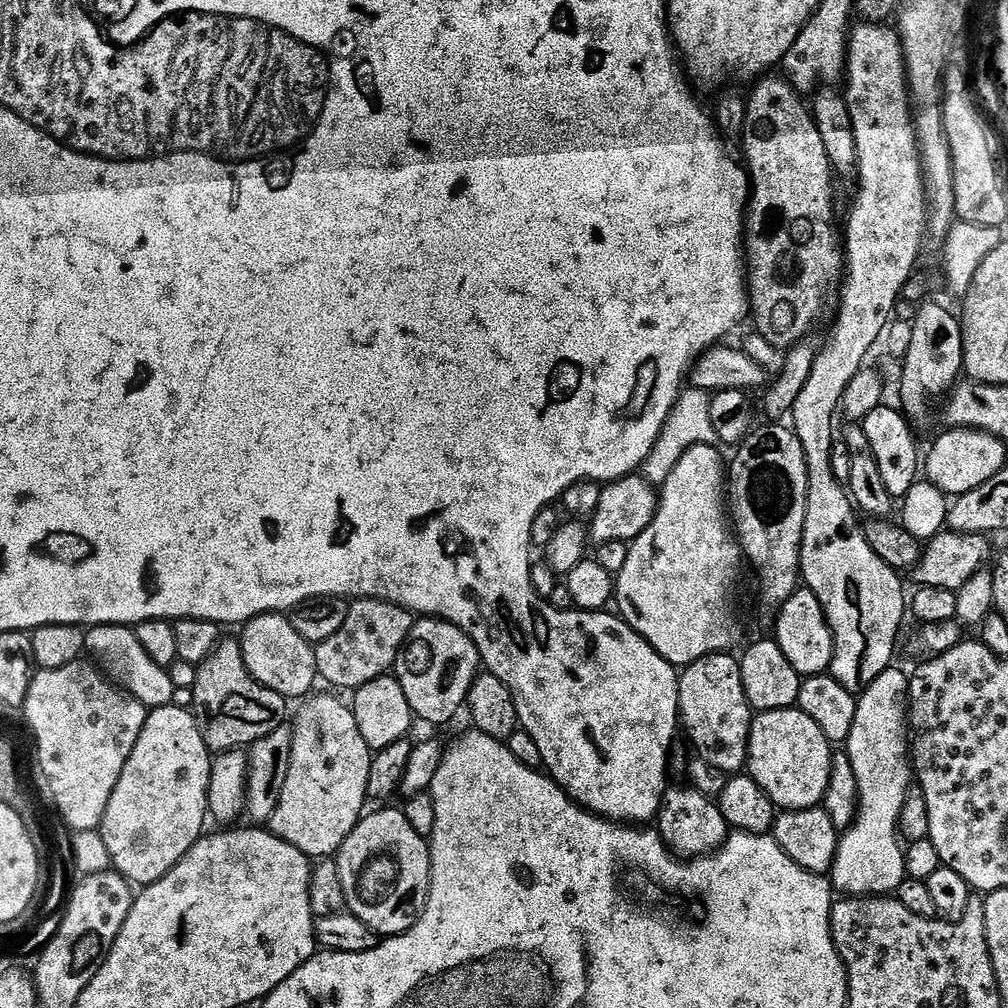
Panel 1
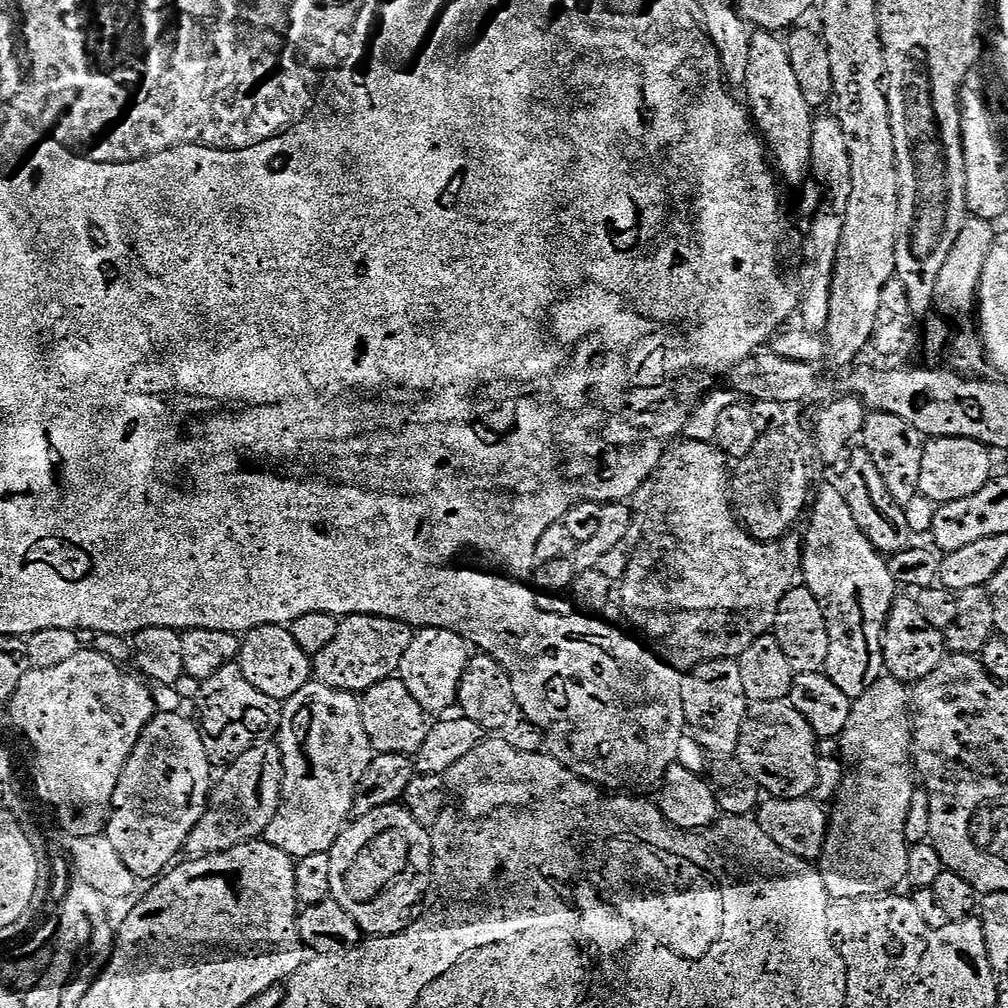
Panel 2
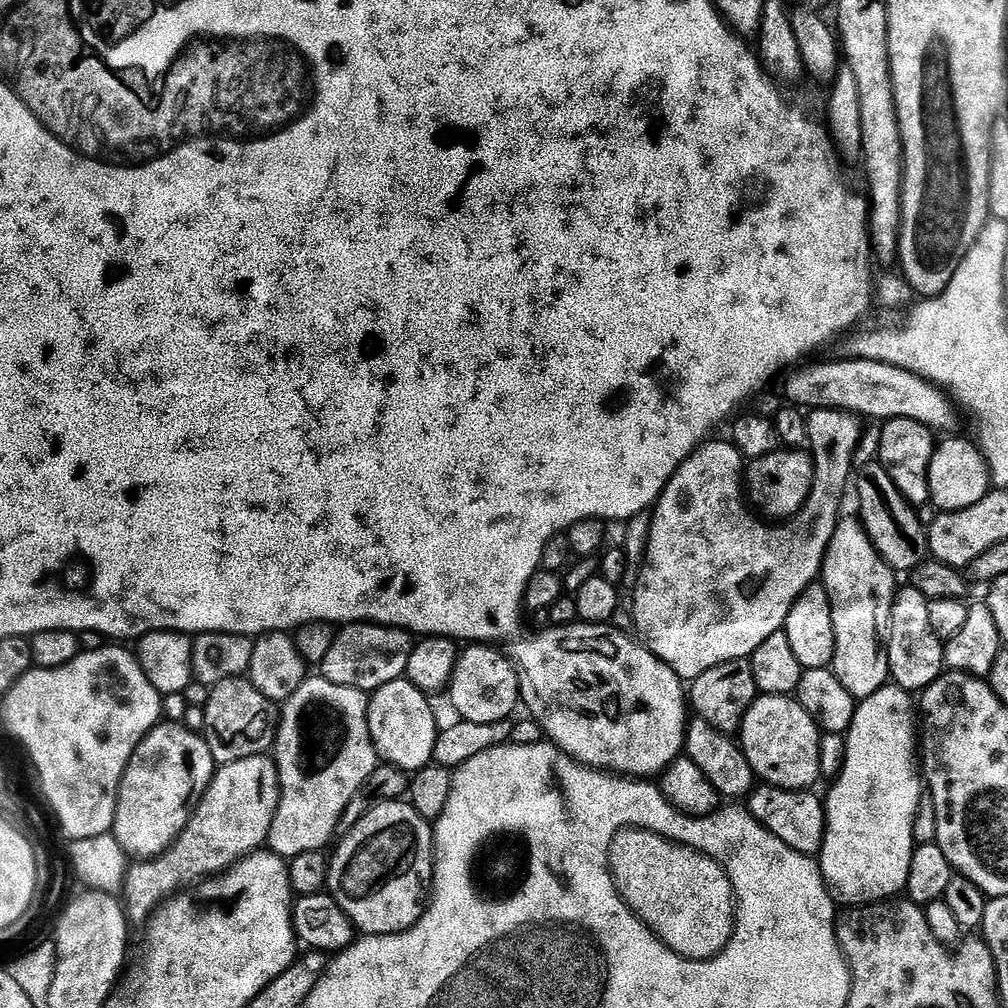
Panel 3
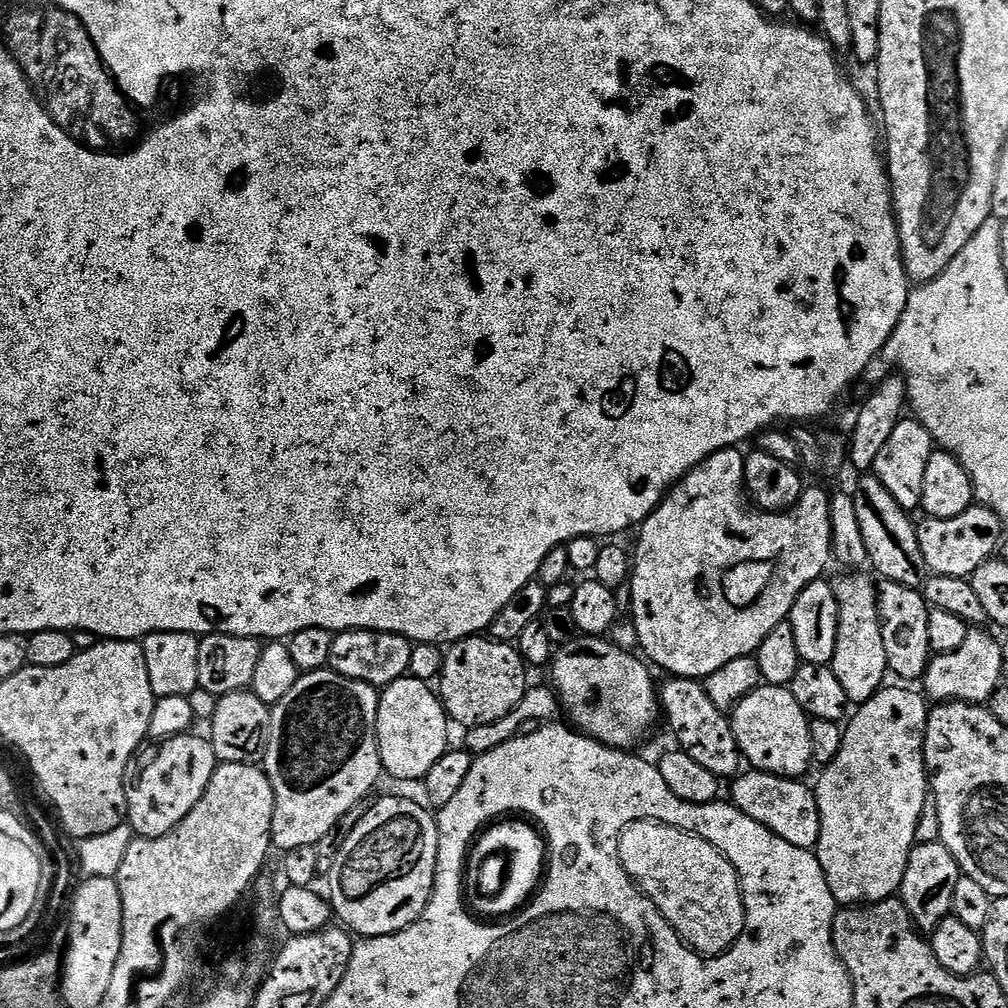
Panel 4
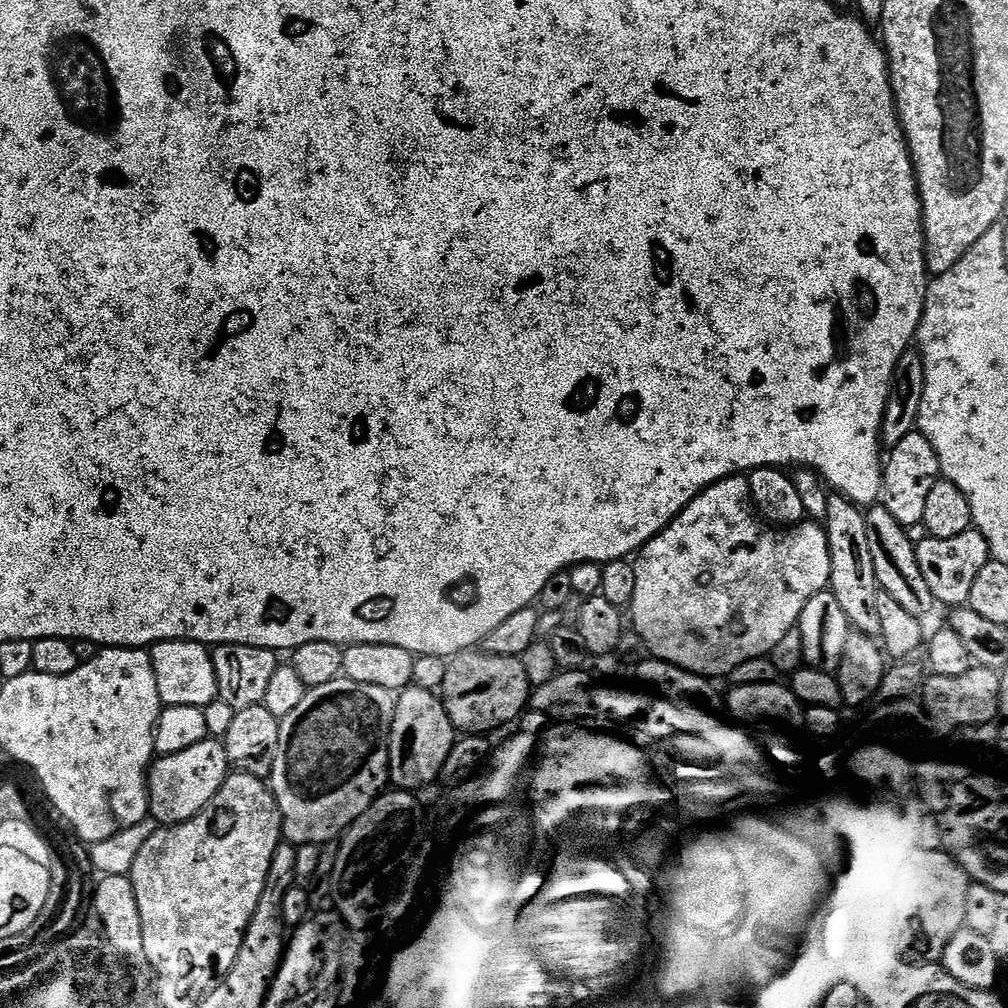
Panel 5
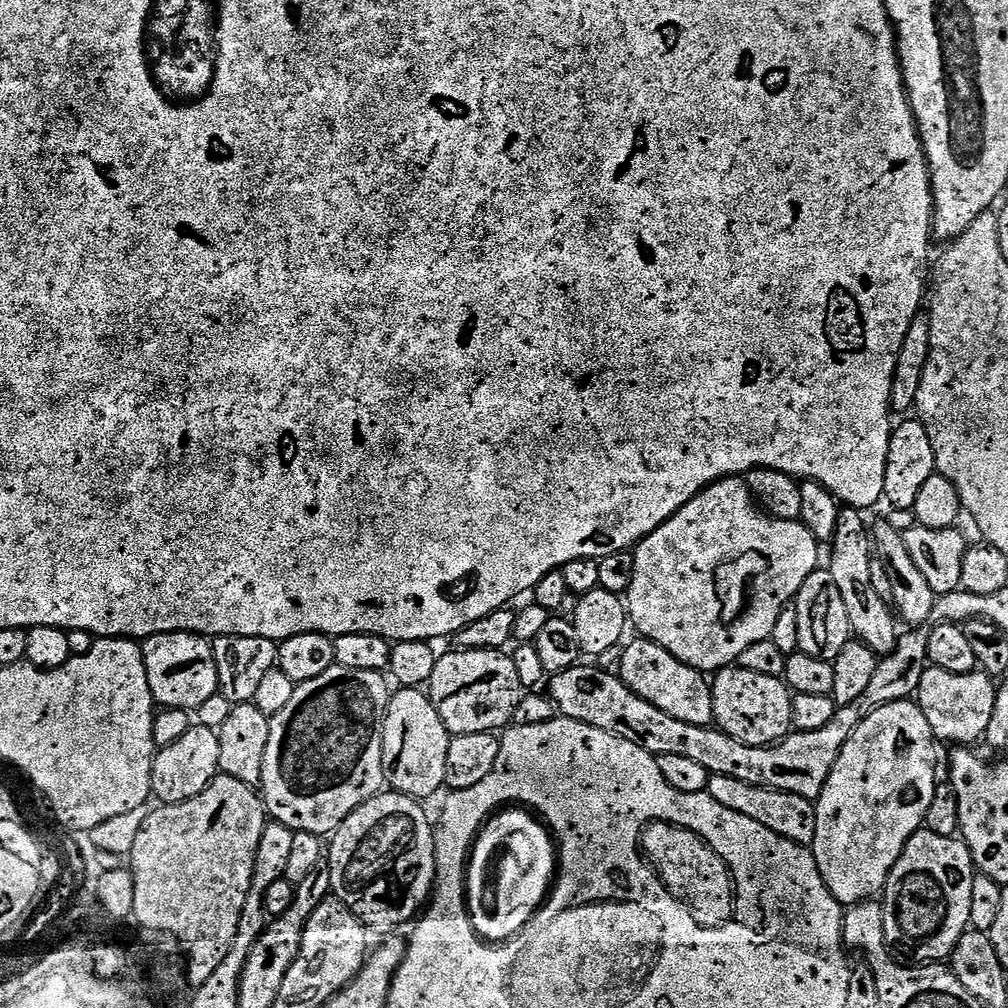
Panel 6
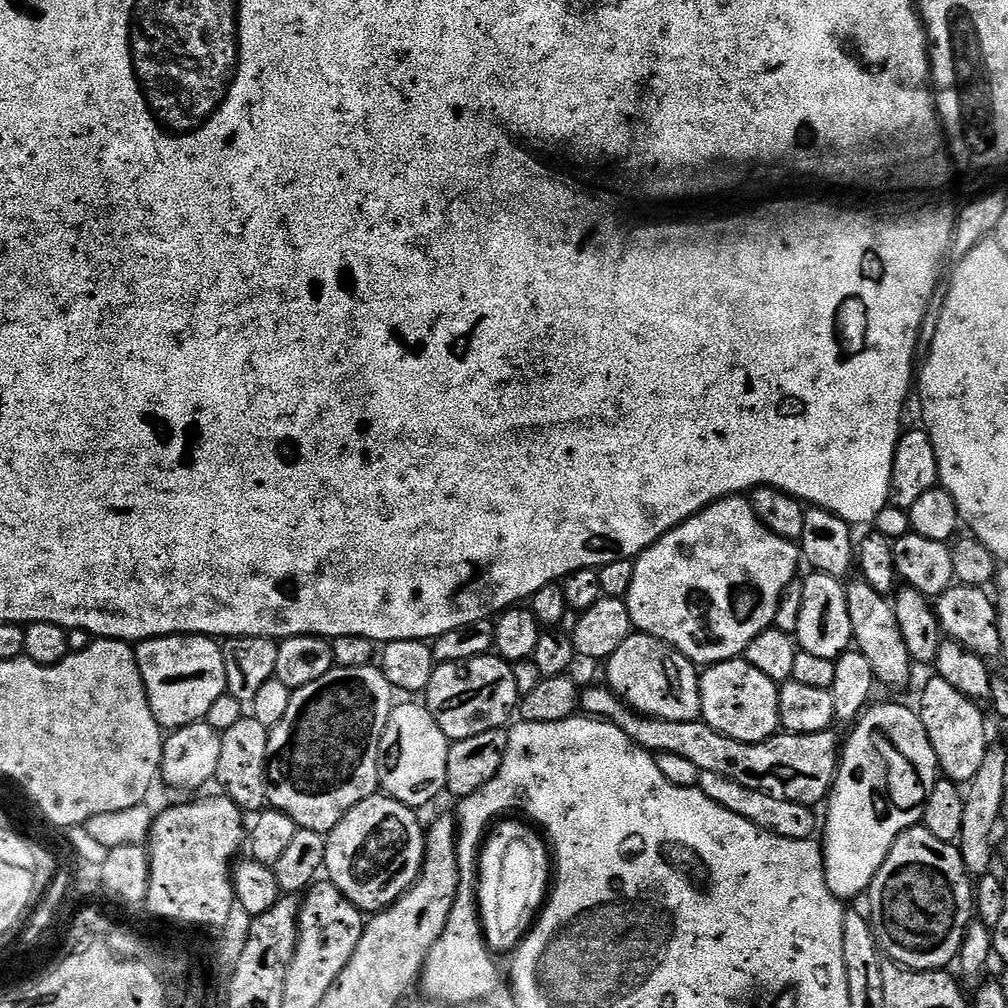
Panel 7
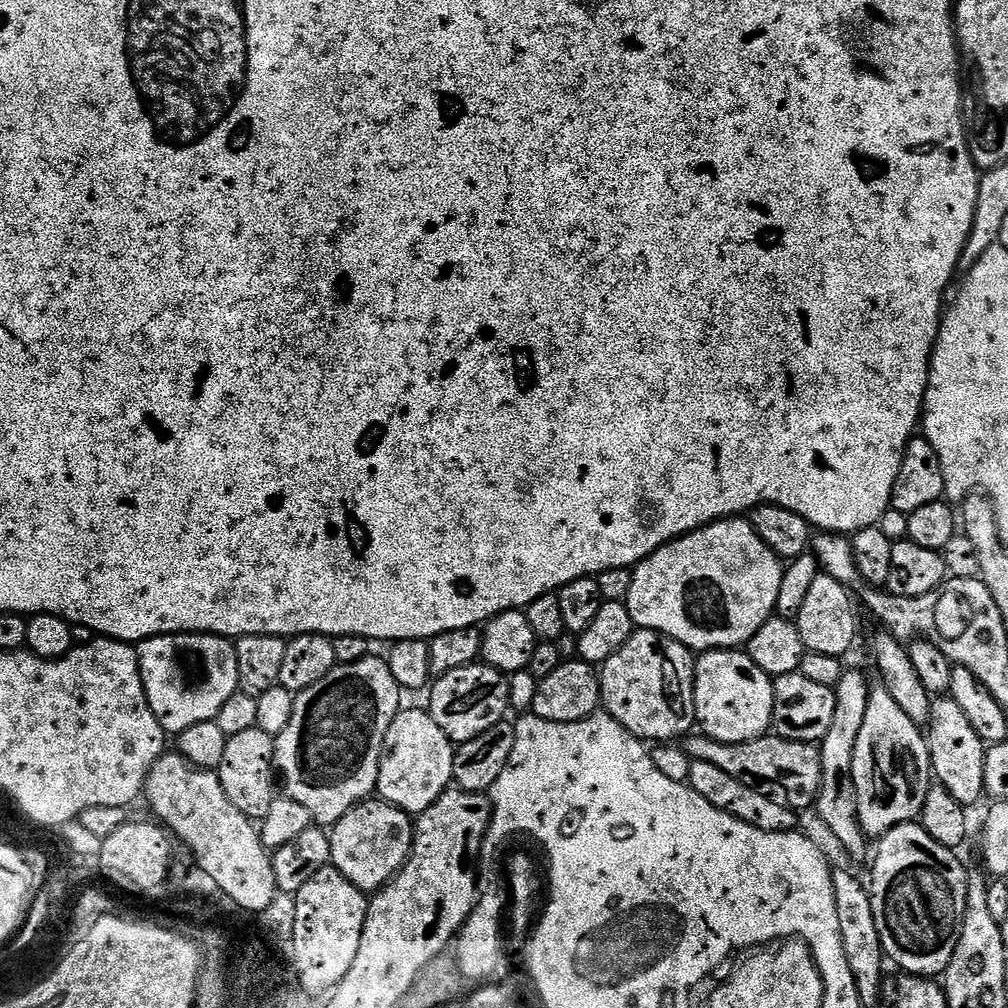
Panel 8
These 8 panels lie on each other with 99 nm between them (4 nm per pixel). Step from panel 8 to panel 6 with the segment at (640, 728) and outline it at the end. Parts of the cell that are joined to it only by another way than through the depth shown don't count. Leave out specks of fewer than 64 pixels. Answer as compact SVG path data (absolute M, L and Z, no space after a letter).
M636 638L633 644L623 645L618 675L623 684L627 684L634 694L646 698L658 710L666 710L670 718L690 722L694 726L709 727L713 723L712 686L709 677L699 668L691 668L686 662L674 658L662 646L643 638Z

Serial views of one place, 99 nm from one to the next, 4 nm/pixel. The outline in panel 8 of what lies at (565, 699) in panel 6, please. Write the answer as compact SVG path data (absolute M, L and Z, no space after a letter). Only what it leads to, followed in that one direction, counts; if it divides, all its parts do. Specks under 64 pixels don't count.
M692 734L683 741L682 747L693 761L710 762L710 766L718 766L718 770L738 778L738 782L750 786L750 790L766 794L766 798L778 802L778 806L811 809L822 786L822 758L816 744L787 740L775 734L765 734L756 740L737 744L718 742L703 734Z

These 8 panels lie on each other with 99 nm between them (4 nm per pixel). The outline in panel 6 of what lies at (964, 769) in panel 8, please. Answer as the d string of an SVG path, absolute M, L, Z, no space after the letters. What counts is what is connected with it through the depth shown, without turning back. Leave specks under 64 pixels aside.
M930 666L922 674L914 700L920 705L922 714L926 714L926 722L930 722L930 730L936 735L937 741L949 740L952 746L972 746L977 743L975 740L984 740L990 726L997 687L997 681L983 670L950 674L950 670Z

